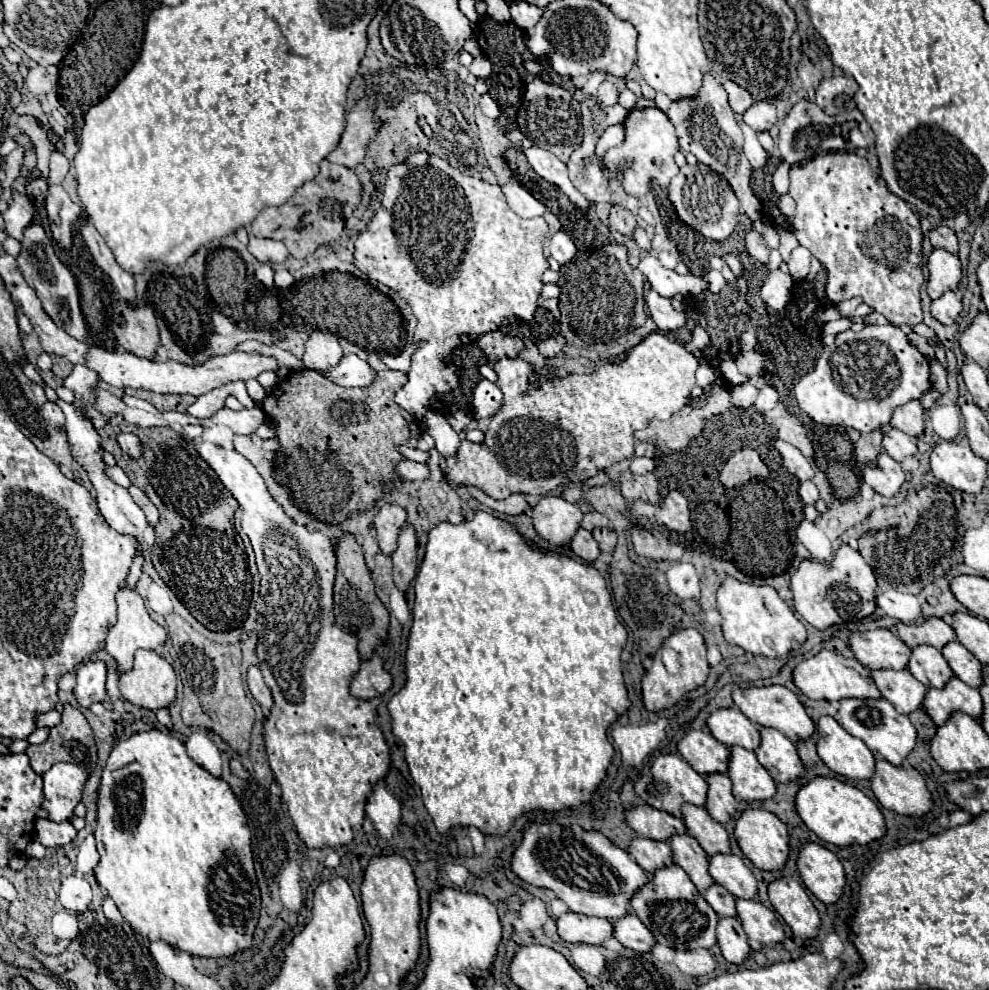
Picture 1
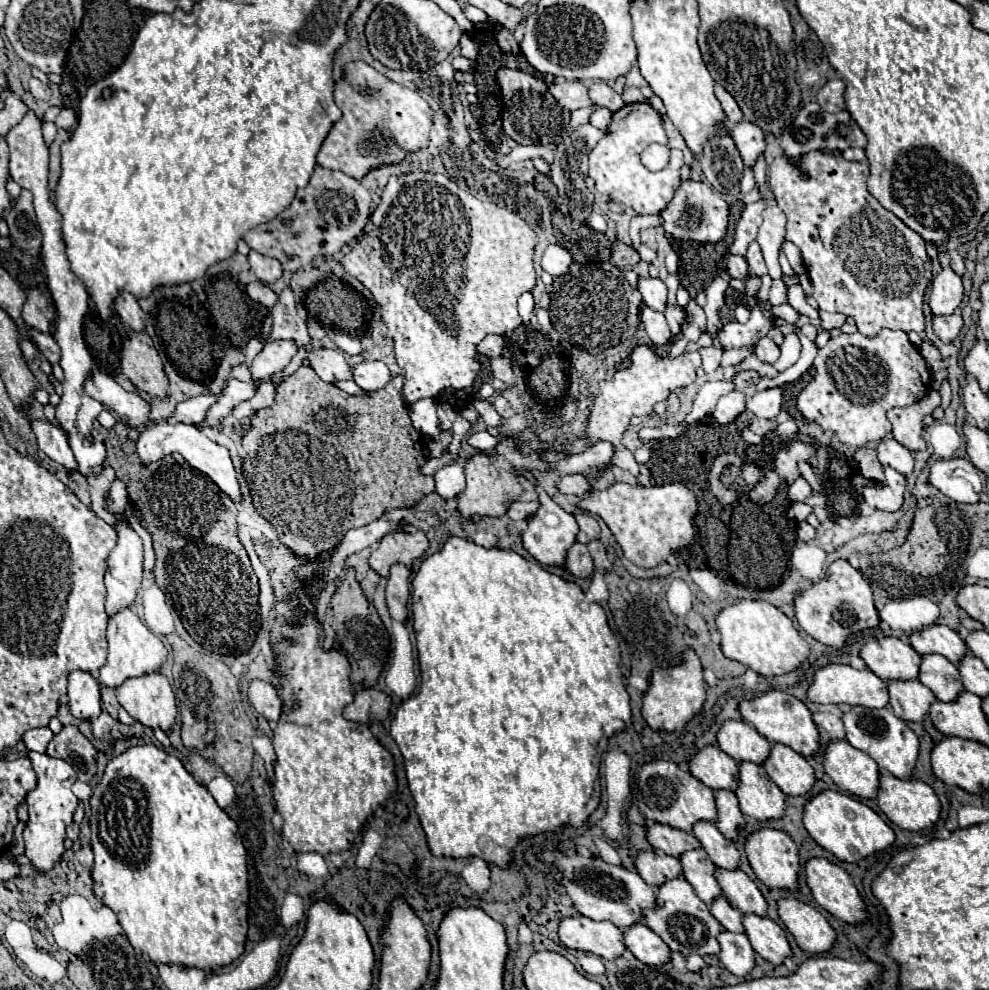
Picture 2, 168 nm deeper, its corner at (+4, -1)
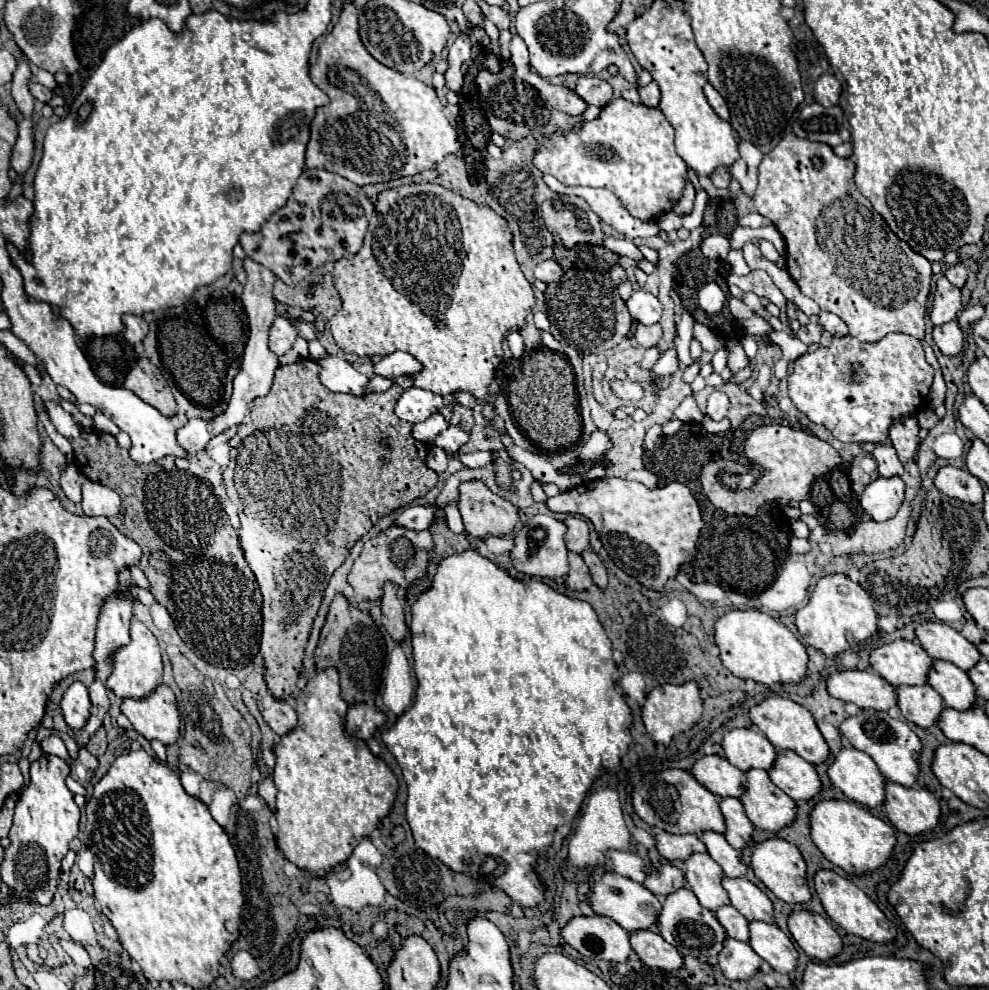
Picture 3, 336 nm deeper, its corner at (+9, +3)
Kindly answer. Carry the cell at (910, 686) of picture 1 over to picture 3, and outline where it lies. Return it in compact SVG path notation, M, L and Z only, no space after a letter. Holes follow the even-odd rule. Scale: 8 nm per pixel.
M926 683L926 685L900 685L896 687L898 707L906 721L916 723L926 729L936 723L940 711L944 709L942 697Z

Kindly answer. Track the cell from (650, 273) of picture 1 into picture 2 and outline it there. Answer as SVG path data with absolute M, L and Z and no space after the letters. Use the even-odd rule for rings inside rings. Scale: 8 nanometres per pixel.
M639 279L639 285L637 285L641 297L643 297L643 303L647 307L651 307L653 311L661 311L665 309L667 305L667 287L663 285L661 279Z

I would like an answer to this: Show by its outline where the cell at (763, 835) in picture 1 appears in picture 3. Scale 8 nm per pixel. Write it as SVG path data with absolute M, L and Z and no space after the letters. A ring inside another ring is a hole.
M770 837L760 841L752 853L752 869L756 877L782 901L786 903L806 903L810 901L810 889L806 883L806 863L794 843L780 837Z

